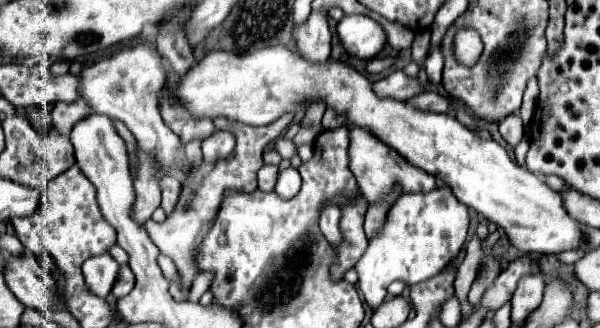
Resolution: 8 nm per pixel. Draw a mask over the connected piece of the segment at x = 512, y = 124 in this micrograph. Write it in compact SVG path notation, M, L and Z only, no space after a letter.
M510 114L504 120L500 120L500 134L514 148L522 140L522 136L524 136L524 126L522 126L520 116Z

